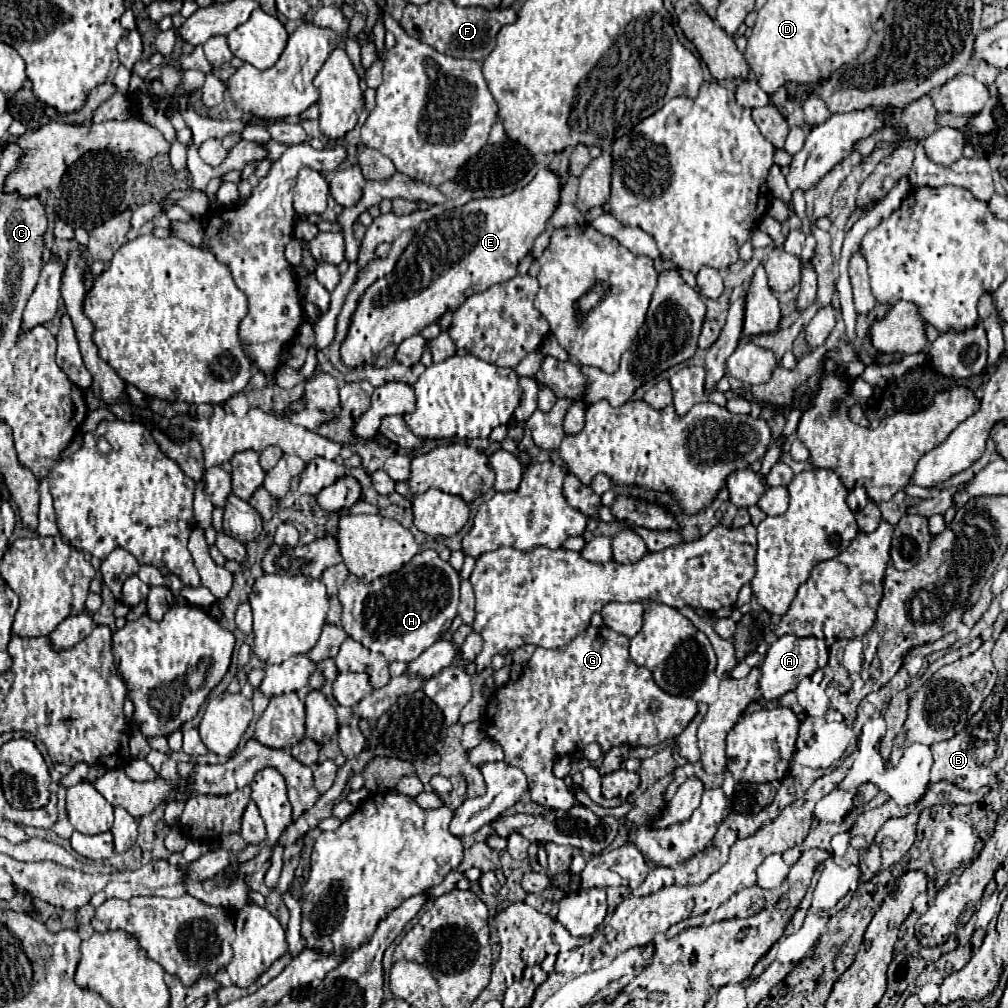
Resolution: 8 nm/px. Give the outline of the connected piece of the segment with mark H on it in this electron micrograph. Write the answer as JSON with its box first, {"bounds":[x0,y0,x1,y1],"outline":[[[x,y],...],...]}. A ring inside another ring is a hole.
{"bounds":[340,549,460,661],"outline":[[[424,549],[414,555],[402,569],[390,573],[390,577],[380,579],[376,583],[362,583],[356,575],[348,575],[344,585],[340,587],[340,603],[342,603],[342,627],[350,637],[360,641],[370,651],[382,653],[388,661],[412,661],[432,643],[436,643],[448,629],[452,619],[458,615],[458,591],[460,591],[460,575],[452,569],[452,565],[434,549]]]}

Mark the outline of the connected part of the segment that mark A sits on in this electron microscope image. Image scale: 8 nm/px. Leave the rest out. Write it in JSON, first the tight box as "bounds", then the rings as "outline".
{"bounds":[760,635,828,701],"outline":[[[784,635],[778,641],[774,641],[766,653],[766,659],[760,667],[762,677],[760,677],[760,691],[766,701],[770,699],[780,699],[788,691],[794,691],[796,685],[804,679],[810,677],[816,669],[826,667],[828,663],[828,647],[822,639],[816,637],[794,637],[794,635]]]}

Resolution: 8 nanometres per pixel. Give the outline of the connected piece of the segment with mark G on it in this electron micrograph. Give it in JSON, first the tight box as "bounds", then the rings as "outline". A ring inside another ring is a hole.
{"bounds":[484,627,698,811],"outline":[[[588,627],[576,639],[572,639],[564,647],[544,649],[538,647],[530,661],[524,665],[524,671],[518,681],[506,683],[496,689],[496,693],[488,701],[486,717],[484,717],[484,733],[498,741],[504,749],[506,763],[520,767],[530,785],[530,797],[534,803],[542,807],[552,807],[560,811],[568,811],[578,805],[576,797],[569,791],[563,779],[553,773],[556,757],[582,751],[588,743],[600,743],[602,751],[608,751],[618,745],[636,745],[650,747],[658,745],[664,739],[678,737],[688,723],[698,713],[698,705],[690,697],[672,697],[664,693],[652,679],[652,673],[646,667],[636,665],[628,655],[628,637],[612,631],[610,627]]]}

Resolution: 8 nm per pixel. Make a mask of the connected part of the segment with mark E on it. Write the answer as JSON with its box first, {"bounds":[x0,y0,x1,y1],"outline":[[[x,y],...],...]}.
{"bounds":[340,169,562,367],"outline":[[[540,169],[536,177],[522,189],[512,191],[510,195],[498,199],[474,199],[460,209],[452,209],[440,217],[424,221],[416,231],[414,241],[406,247],[400,261],[396,263],[396,271],[388,275],[388,279],[378,279],[372,283],[354,317],[348,331],[348,337],[340,349],[342,361],[350,367],[358,365],[376,365],[380,355],[394,359],[396,347],[416,333],[420,333],[426,325],[436,323],[448,309],[460,307],[470,295],[486,291],[496,283],[504,283],[516,275],[518,263],[530,253],[534,239],[544,233],[546,221],[552,217],[556,203],[560,203],[562,181],[552,169]]]}

